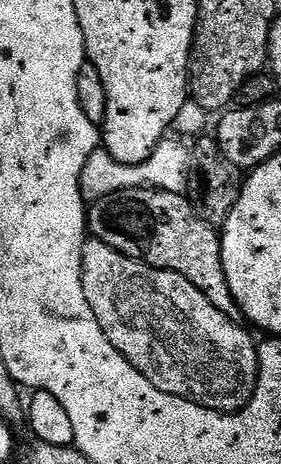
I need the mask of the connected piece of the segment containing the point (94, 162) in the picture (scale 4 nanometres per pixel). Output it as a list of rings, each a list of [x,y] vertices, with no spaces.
[[[166,137],[155,149],[155,153],[147,161],[139,165],[123,165],[123,161],[115,161],[111,153],[98,149],[87,159],[81,174],[81,196],[86,204],[92,205],[105,197],[118,195],[129,189],[150,187],[156,191],[166,191],[176,195],[185,195],[189,190],[189,153],[190,148],[184,147],[177,137]]]

